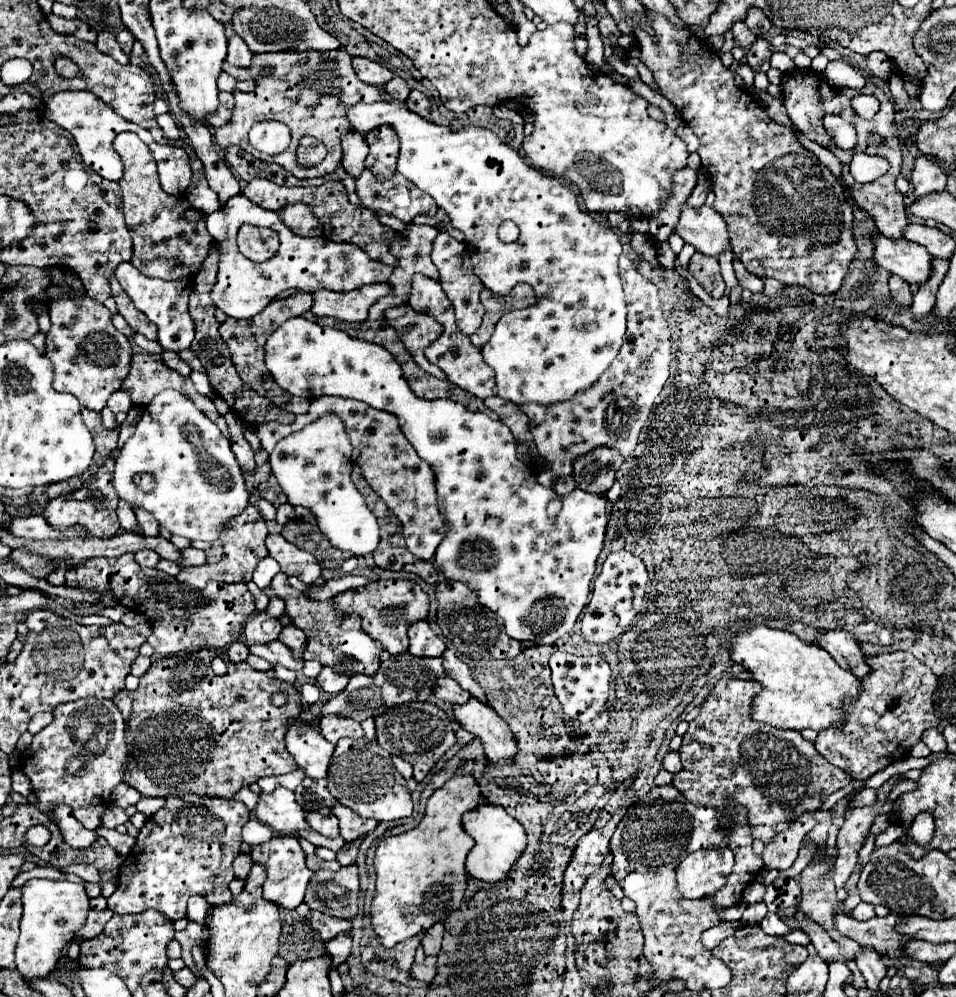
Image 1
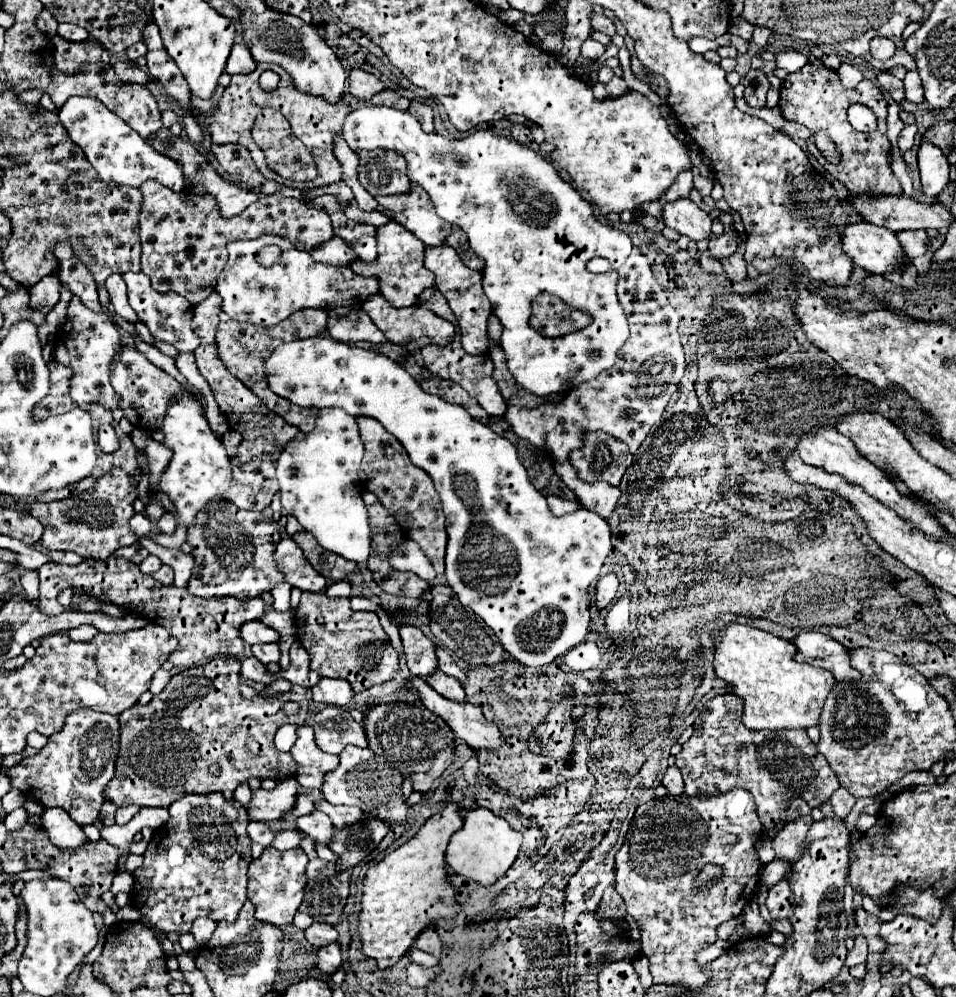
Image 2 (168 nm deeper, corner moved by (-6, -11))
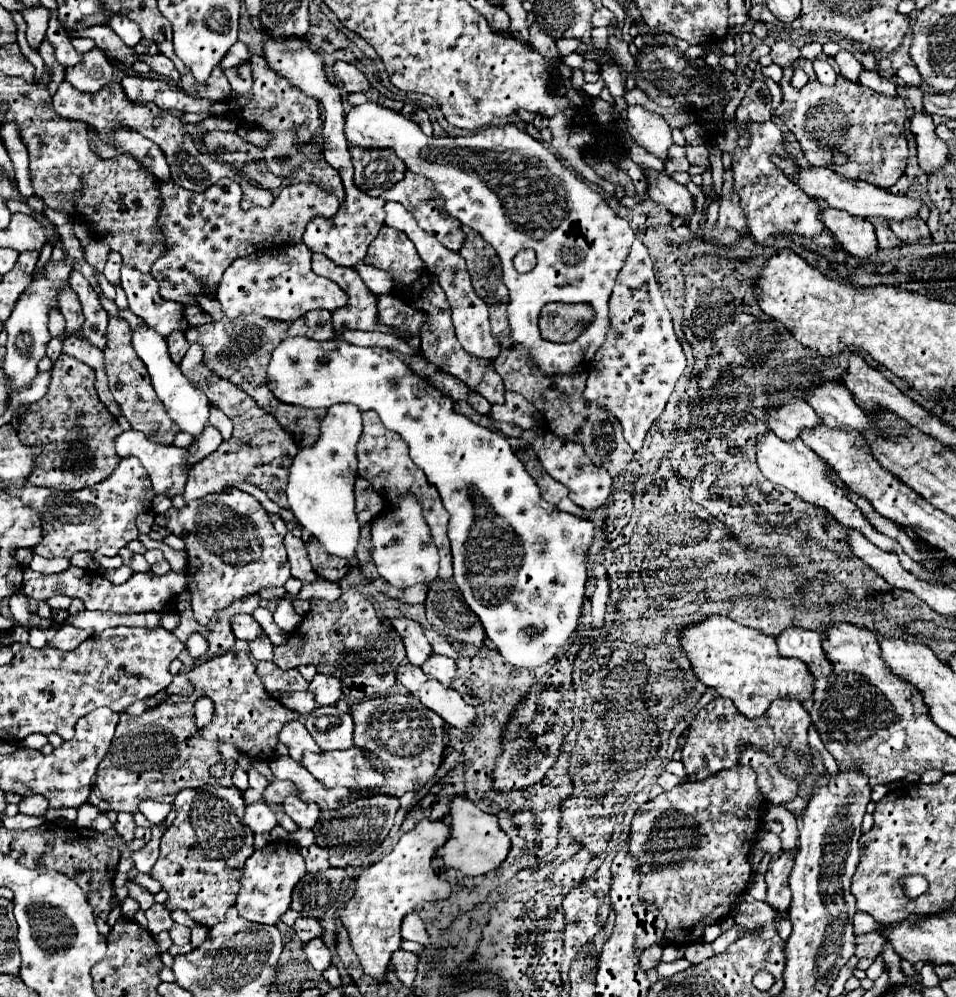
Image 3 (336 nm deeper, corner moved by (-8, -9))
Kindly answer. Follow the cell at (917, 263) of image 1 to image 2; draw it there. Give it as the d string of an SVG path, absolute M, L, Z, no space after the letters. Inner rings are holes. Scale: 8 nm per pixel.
M855 223L841 229L843 251L853 259L855 265L863 267L867 273L891 273L907 257L899 245L895 233L885 227L875 227L871 223Z

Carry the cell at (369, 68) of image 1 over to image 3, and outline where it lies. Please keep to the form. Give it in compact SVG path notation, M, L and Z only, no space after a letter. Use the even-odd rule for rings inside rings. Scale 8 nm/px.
M335 61L333 65L335 69L335 77L339 83L343 83L343 87L347 89L347 93L357 93L357 91L369 91L371 83L369 79L353 65L353 63L345 63L345 61Z

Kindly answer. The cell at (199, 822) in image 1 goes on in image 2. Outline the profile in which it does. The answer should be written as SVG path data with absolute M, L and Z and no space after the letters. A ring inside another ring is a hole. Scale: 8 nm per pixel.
M207 793L183 795L171 803L169 815L169 821L153 833L153 839L149 841L149 847L143 855L145 863L133 873L135 887L131 891L131 903L143 913L147 923L157 925L163 933L189 933L191 923L197 917L233 921L247 901L247 867L251 863L251 839L245 831L249 823L247 809L219 793Z

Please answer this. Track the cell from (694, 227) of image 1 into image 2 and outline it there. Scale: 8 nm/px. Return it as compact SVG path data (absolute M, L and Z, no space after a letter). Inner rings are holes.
M677 199L663 205L663 221L667 227L687 235L691 241L711 239L711 217L691 199Z

